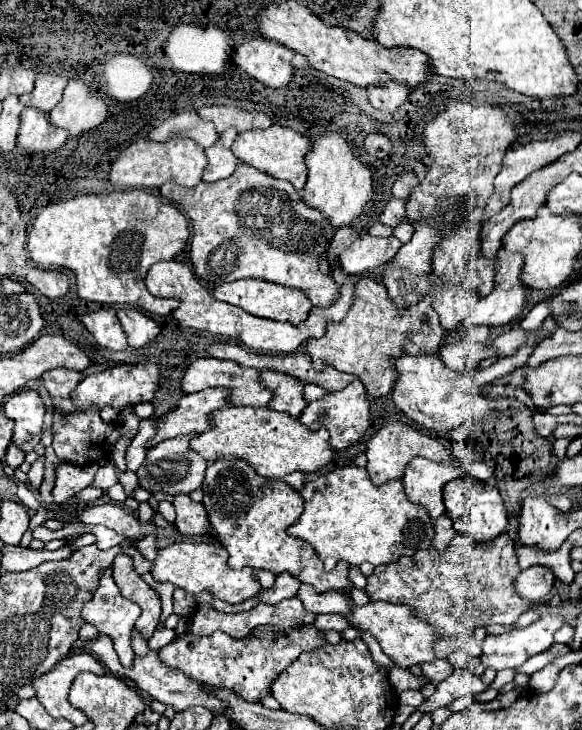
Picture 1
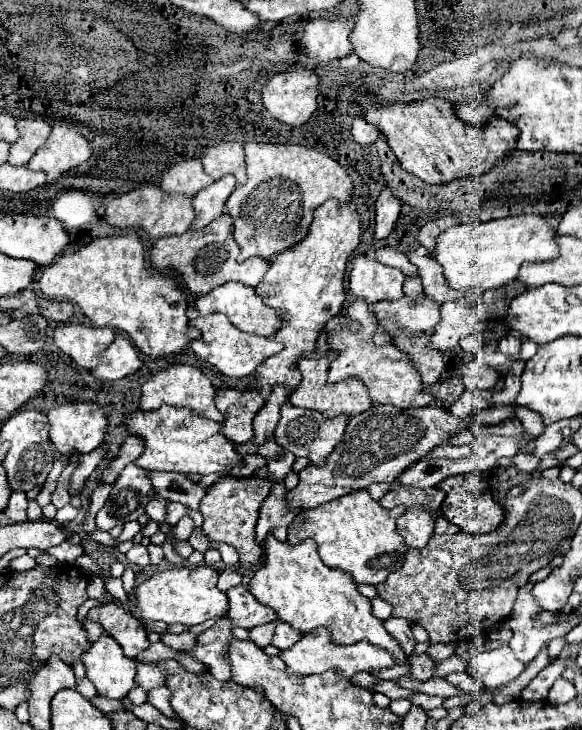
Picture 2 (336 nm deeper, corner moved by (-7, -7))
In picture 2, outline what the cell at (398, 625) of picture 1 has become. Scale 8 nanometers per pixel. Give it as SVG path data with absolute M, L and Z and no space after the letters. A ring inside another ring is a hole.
M324 626L304 634L302 640L296 646L292 646L288 650L282 650L280 658L286 662L288 670L292 670L292 674L300 674L300 676L320 674L320 672L326 672L326 670L336 670L338 674L344 674L344 678L352 678L358 672L376 672L380 668L392 668L396 664L390 652L386 652L378 646L372 646L368 642L356 642L356 644L350 644L350 646L336 644L332 640L330 632Z

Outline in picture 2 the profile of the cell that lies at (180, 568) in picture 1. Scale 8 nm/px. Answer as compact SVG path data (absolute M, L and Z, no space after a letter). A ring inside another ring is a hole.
M172 566L154 574L136 588L136 602L144 620L162 620L170 624L200 624L210 618L228 614L228 598L216 588L218 570L212 566Z

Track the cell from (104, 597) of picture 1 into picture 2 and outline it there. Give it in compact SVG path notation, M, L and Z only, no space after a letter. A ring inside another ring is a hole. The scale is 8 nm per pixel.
M102 632L102 636L84 650L82 662L86 678L96 686L100 696L120 700L136 686L136 664L122 654L122 646L108 632Z

